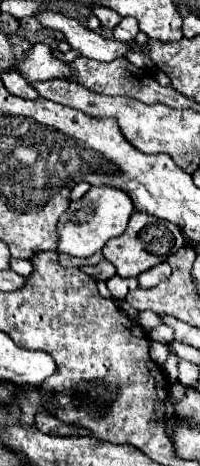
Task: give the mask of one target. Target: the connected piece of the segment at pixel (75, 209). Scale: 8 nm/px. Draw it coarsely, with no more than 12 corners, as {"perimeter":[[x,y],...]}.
{"perimeter":[[91,187],[59,221],[57,251],[91,257],[125,231],[133,201]]}

